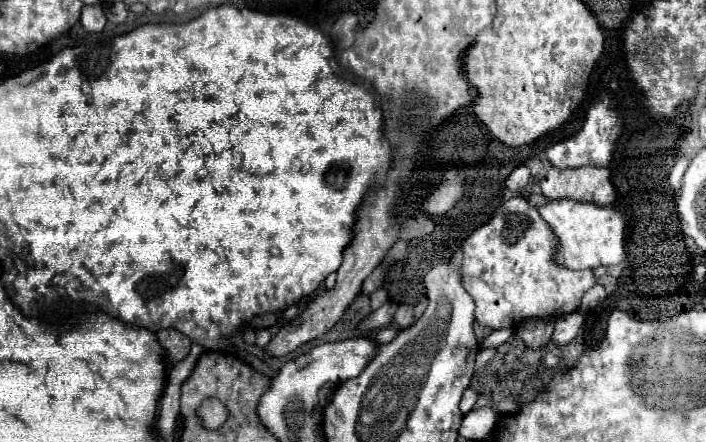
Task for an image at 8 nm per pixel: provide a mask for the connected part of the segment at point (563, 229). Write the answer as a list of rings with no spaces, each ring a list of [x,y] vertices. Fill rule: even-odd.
[[[560,198],[546,202],[540,208],[542,218],[550,224],[554,234],[560,240],[560,256],[562,266],[572,270],[596,268],[596,266],[614,266],[626,258],[626,226],[628,218],[624,212],[614,206],[596,206],[594,202],[572,202],[570,198]]]

